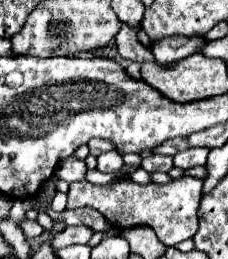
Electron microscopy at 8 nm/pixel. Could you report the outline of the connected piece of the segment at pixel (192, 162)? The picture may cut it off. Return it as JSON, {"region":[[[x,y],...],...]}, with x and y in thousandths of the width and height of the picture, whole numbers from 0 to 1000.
{"region":[[[829,571],[785,595],[768,595],[768,641],[785,649],[846,649],[846,641],[899,641],[908,633],[917,571]]]}

